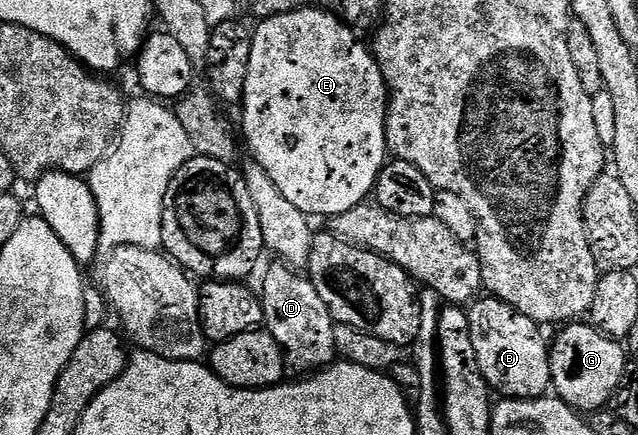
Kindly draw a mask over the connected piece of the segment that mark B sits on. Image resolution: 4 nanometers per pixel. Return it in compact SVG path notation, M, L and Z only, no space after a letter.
M481 296L468 307L469 323L471 324L471 344L475 344L475 360L479 360L479 372L487 380L490 391L501 393L505 398L544 398L550 393L551 360L549 359L550 343L545 342L542 327L531 316L523 316L511 304L492 296Z

